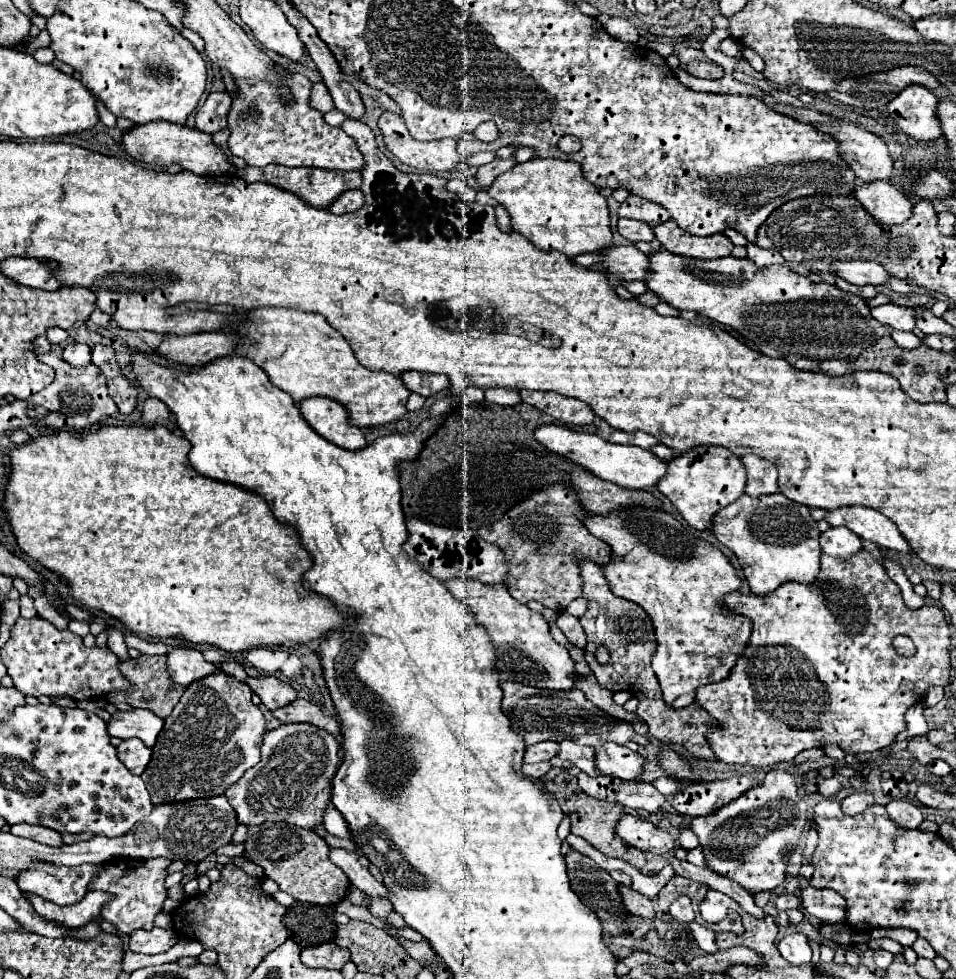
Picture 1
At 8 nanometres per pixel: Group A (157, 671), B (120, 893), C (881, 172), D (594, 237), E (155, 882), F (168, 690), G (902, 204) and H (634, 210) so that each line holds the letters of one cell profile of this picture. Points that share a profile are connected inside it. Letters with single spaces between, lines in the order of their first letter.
A F
B E
C
D
G
H

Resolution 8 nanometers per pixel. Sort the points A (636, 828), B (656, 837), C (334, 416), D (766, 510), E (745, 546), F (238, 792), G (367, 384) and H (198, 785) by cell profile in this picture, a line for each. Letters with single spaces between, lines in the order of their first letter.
A B
C
D E
F
G
H

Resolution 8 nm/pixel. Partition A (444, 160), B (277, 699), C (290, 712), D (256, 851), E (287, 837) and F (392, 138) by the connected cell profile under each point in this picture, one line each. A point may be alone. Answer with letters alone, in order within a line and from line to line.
A F
B
C
D E

